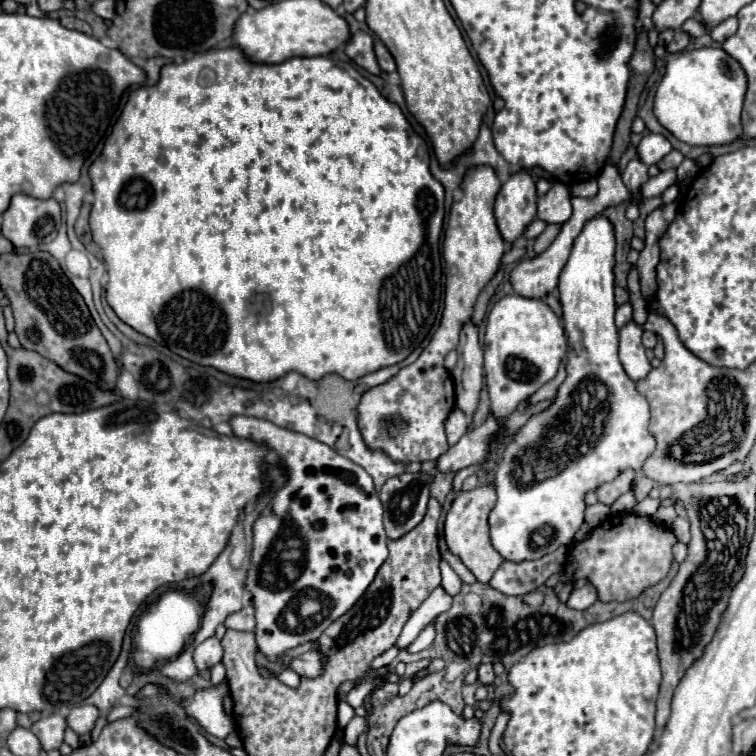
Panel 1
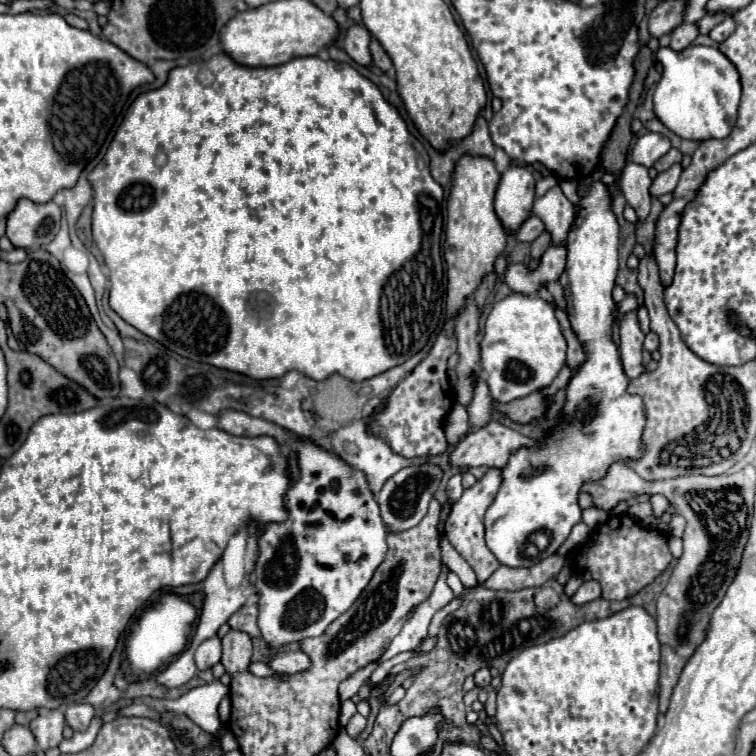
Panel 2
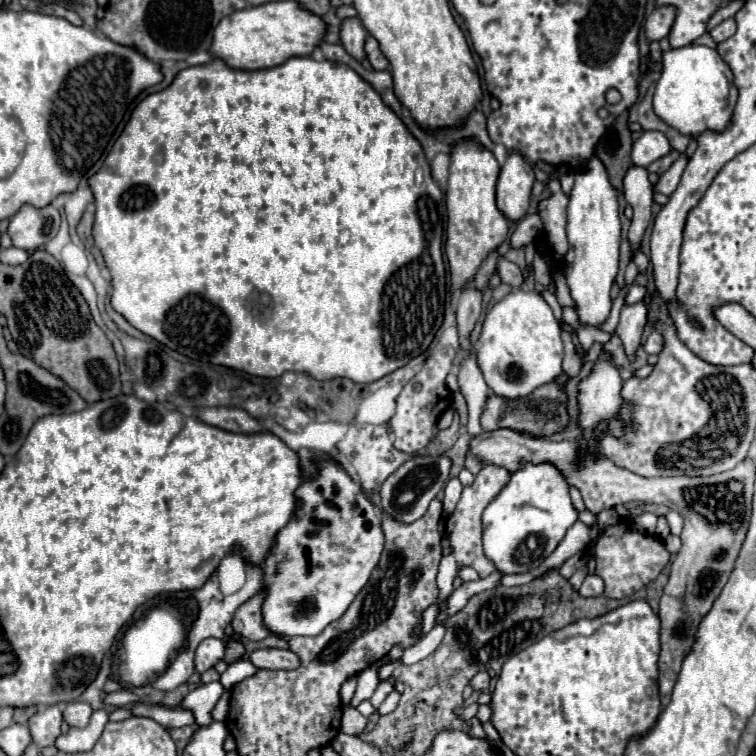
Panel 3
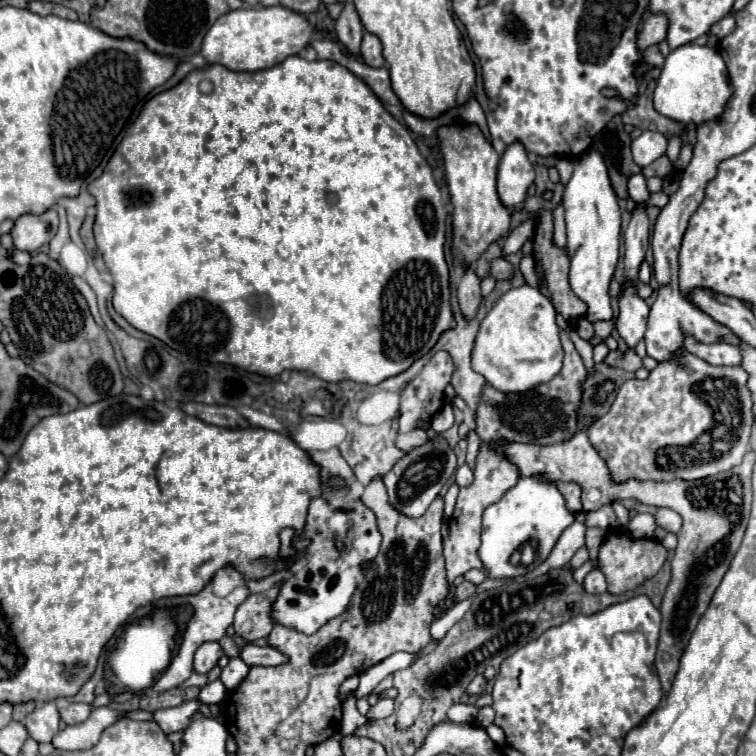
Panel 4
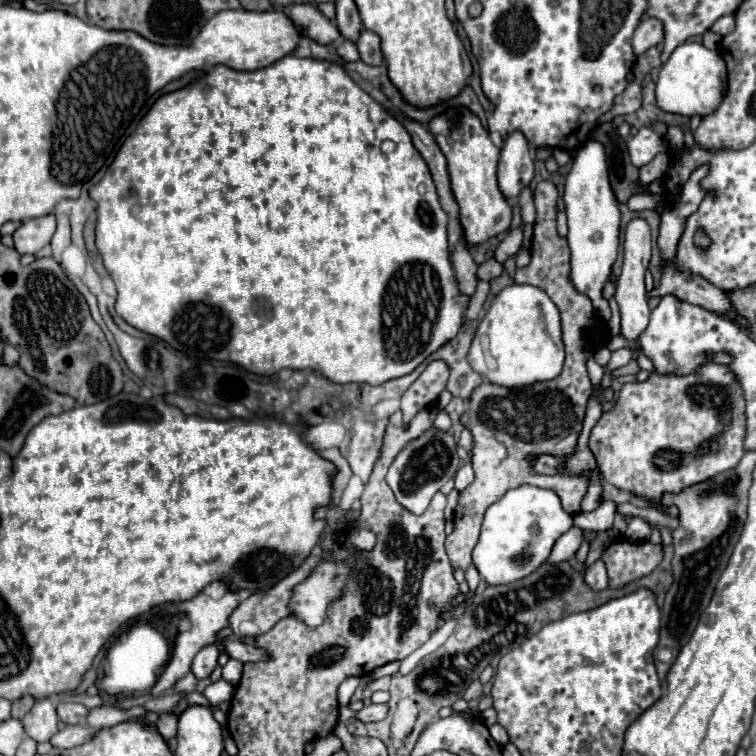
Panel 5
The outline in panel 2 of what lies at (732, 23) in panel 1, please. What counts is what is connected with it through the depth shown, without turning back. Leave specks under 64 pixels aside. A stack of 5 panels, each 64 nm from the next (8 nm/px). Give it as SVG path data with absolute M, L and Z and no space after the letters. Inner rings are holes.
M728 16L724 22L720 22L718 26L714 26L714 28L710 30L710 38L716 40L716 42L724 42L734 30L736 30L736 22L734 22L732 16Z

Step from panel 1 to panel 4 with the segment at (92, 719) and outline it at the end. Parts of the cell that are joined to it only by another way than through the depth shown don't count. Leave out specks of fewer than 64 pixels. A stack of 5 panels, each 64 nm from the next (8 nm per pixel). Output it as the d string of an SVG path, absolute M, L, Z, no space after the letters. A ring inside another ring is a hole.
M72 702L66 710L60 710L60 716L66 724L82 724L90 716L90 712L92 712L92 708L88 704Z

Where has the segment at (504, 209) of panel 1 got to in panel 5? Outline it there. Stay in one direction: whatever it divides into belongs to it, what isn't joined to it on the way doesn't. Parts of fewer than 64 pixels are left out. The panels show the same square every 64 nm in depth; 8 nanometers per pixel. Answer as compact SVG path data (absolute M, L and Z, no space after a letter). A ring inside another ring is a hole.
M512 132L502 146L498 164L498 186L506 200L516 200L534 178L534 162L526 138Z

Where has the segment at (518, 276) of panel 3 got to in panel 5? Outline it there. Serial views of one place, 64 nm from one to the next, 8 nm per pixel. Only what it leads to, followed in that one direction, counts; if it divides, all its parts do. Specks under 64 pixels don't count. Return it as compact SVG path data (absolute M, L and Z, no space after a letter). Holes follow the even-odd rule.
M488 260L478 268L478 278L492 280L492 278L498 278L502 274L502 270L504 270L504 266L498 260Z

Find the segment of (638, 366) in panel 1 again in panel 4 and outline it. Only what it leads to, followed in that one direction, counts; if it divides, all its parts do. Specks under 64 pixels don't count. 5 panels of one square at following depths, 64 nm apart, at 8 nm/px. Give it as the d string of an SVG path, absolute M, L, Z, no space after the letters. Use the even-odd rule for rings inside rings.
M628 288L626 294L620 298L616 330L628 348L634 348L644 338L648 310L648 304L636 296L634 288Z

